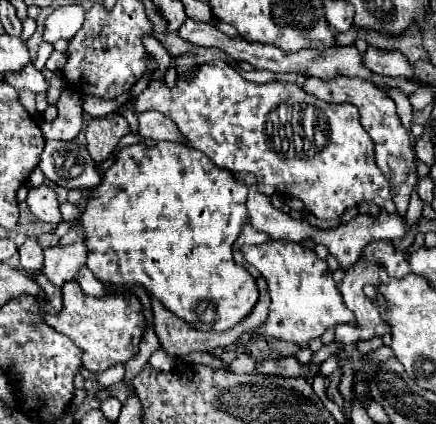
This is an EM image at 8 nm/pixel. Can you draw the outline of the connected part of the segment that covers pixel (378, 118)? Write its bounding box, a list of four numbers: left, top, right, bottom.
[303,78,417,214]

